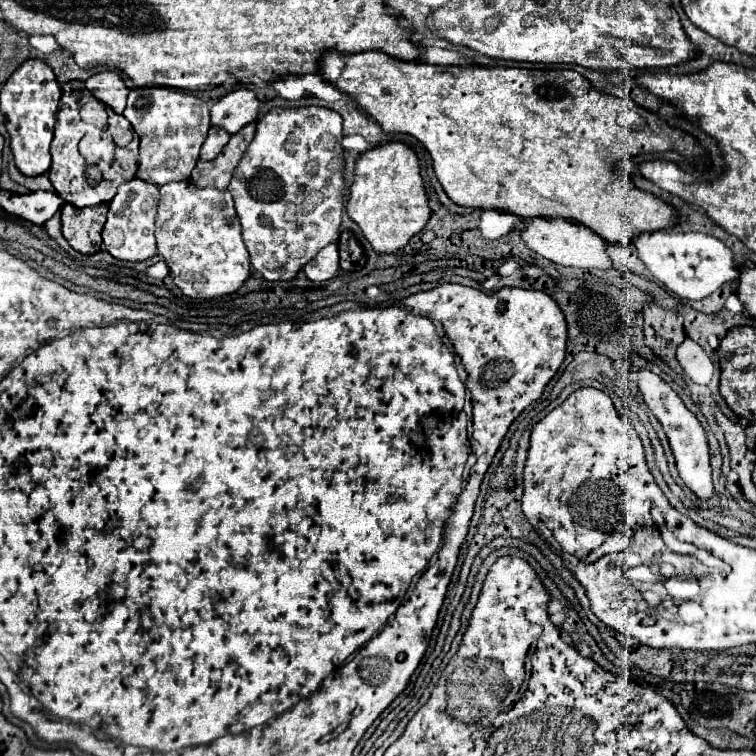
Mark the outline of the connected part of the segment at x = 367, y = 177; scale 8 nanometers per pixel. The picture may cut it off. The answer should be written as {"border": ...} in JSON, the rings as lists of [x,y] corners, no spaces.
{"border":[[[388,142],[362,152],[354,164],[354,182],[350,186],[346,214],[360,226],[378,254],[404,248],[426,226],[432,214],[416,154],[402,142]]]}

